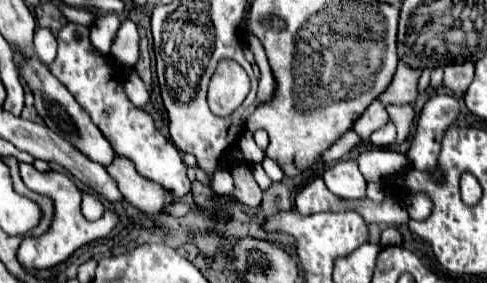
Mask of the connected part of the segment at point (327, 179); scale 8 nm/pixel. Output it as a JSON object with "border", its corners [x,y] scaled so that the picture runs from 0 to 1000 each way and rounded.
{"border":[[[723,558],[694,565],[686,587],[669,594],[661,629],[671,664],[706,707],[752,693],[752,629]]]}

